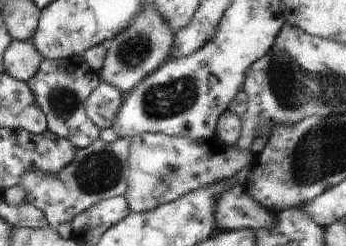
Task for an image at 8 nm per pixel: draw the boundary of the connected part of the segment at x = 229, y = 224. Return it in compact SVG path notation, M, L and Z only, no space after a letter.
M238 182L227 189L227 193L223 191L215 205L215 224L218 229L269 229L275 223L276 213L257 203Z

